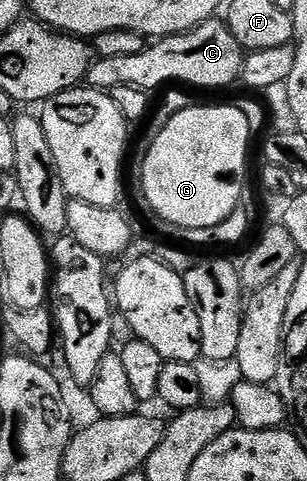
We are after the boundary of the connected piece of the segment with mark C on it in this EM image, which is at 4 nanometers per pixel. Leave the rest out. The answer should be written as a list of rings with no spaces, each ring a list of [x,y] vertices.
[[[218,18],[205,20],[190,32],[178,36],[168,36],[143,47],[140,54],[128,58],[98,58],[90,65],[85,83],[99,90],[109,90],[116,86],[136,86],[155,90],[161,84],[179,80],[179,85],[195,84],[198,88],[226,88],[242,75],[244,49],[232,38],[232,30]]]

